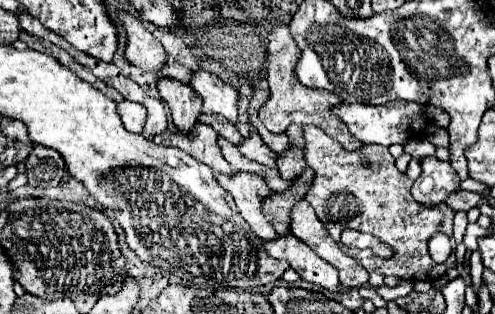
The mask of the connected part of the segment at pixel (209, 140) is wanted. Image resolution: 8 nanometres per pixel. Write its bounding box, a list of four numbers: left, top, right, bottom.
[155,123,231,175]

